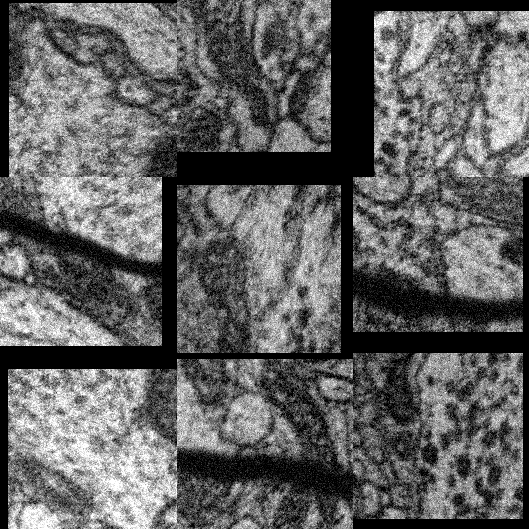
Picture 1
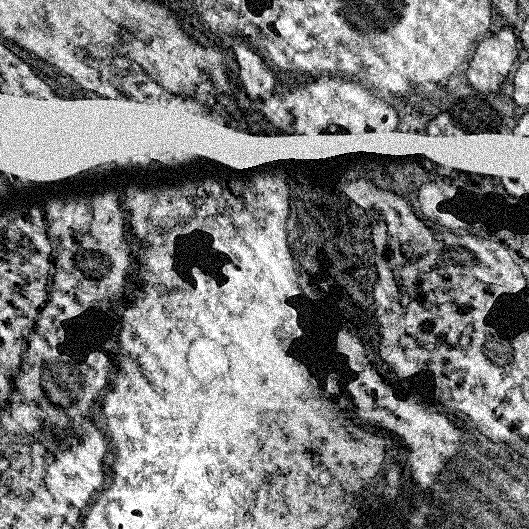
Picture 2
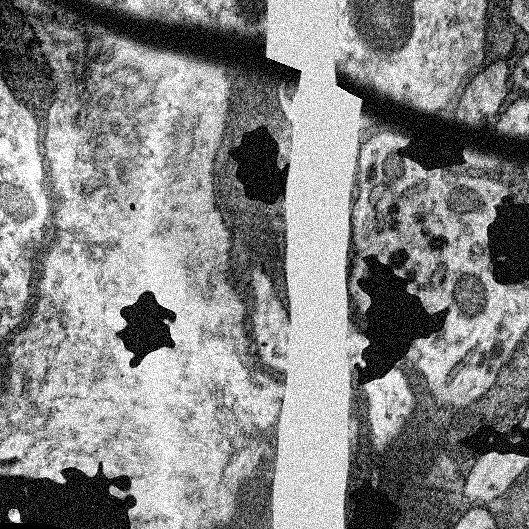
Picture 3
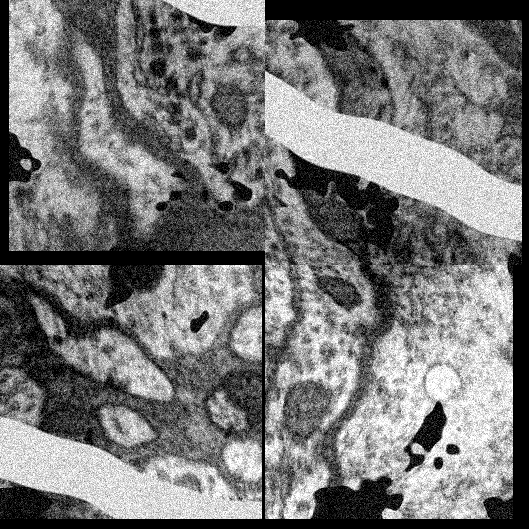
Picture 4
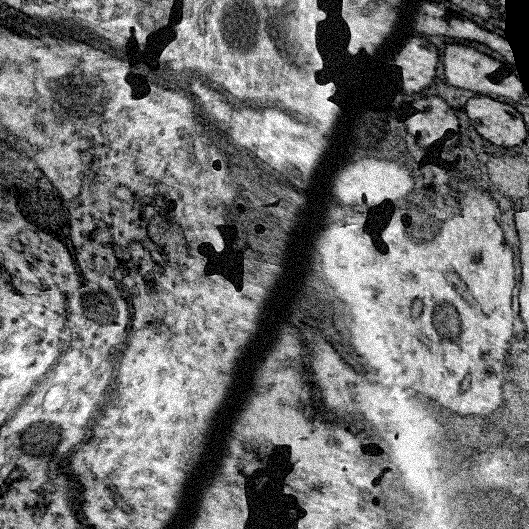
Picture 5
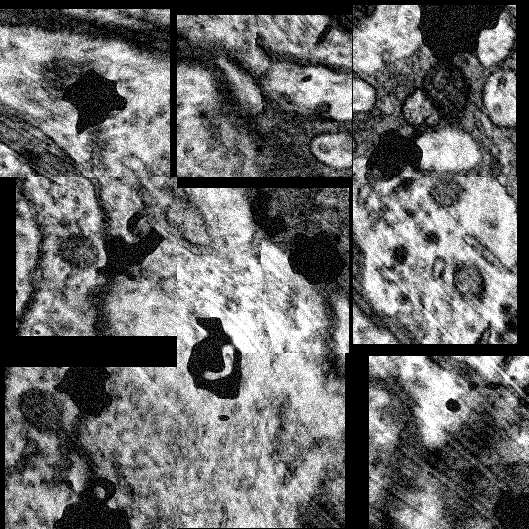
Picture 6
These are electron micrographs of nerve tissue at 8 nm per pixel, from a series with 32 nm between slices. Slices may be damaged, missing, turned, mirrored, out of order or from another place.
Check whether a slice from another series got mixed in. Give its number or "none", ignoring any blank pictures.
1

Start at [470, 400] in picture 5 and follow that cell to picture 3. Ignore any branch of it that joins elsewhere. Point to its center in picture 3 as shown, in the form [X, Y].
[473, 311]

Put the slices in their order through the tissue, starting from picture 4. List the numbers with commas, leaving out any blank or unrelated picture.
4, 2, 3, 6, 5

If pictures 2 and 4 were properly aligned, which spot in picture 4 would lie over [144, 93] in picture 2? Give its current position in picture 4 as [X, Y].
[449, 105]

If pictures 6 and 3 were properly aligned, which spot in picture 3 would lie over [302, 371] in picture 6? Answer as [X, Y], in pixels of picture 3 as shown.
[228, 363]

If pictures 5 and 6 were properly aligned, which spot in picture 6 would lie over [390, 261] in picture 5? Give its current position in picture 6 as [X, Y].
[415, 221]

